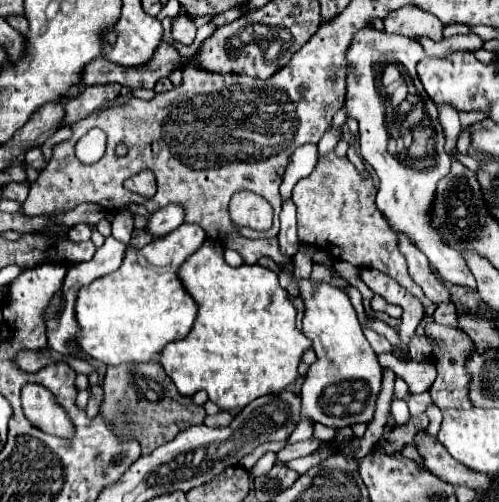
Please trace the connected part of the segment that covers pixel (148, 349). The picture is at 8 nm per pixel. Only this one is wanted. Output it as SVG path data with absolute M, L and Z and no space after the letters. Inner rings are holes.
M183 224L179 228L181 238L177 238L183 244L177 246L175 252L173 232L153 240L141 250L127 246L127 254L119 270L93 280L89 286L83 286L77 292L75 318L81 328L77 332L77 344L87 356L107 366L123 362L149 362L163 350L165 344L181 340L189 334L195 322L197 306L179 284L177 270L183 260L191 256L183 252L191 252L189 248L193 248L193 234L197 232L203 232L203 228Z

